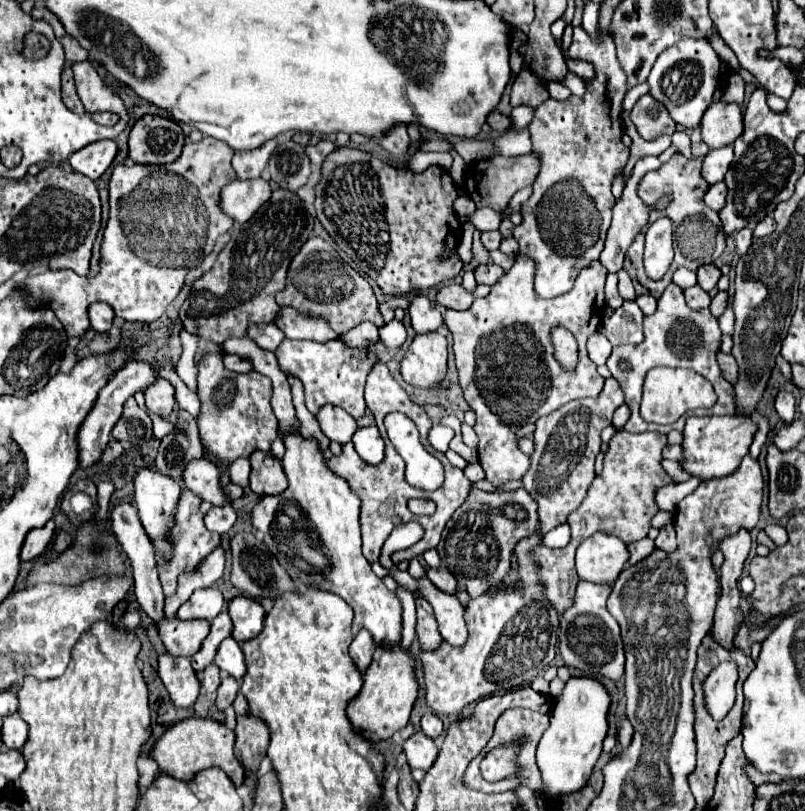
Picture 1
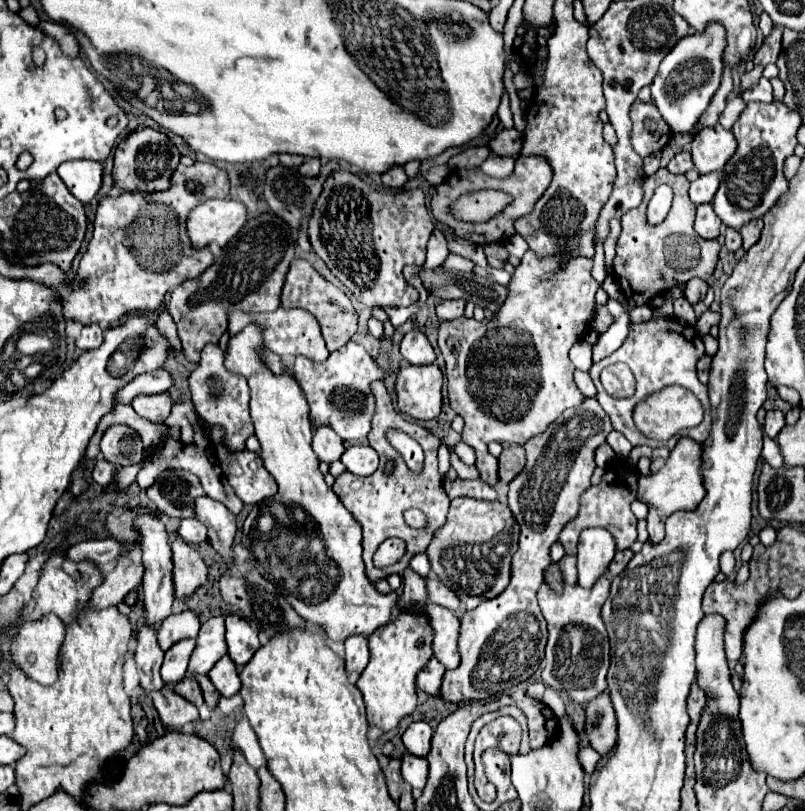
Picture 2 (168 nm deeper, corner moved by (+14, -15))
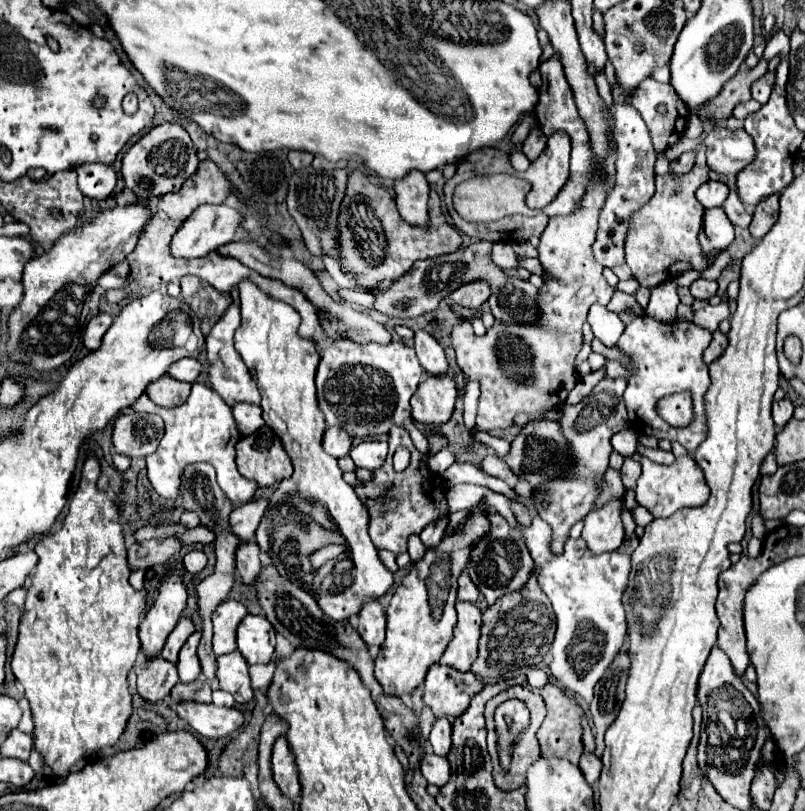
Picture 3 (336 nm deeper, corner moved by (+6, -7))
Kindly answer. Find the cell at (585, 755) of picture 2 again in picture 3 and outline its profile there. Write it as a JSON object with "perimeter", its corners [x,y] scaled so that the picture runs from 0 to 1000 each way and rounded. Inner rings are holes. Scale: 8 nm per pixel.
{"perimeter":[[[723,930],[720,935],[720,949],[728,959],[730,967],[738,967],[743,959],[745,959],[745,952],[748,952],[748,940],[738,932],[738,930]]]}

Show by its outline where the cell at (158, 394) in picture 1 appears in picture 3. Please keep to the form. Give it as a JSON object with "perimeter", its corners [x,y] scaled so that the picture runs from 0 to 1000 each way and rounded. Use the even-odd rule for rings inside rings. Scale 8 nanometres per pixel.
{"perimeter":[[[209,461],[186,471],[184,478],[181,478],[181,486],[186,488],[186,493],[191,493],[194,498],[201,498],[201,501],[224,501],[224,498],[229,498],[229,493],[234,491],[234,483],[236,483],[234,471],[224,471],[214,464],[209,464]]]}

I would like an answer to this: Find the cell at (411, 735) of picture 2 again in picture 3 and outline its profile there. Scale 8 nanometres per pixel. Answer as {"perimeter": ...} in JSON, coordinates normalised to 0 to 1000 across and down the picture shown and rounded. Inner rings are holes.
{"perimeter":[[[554,885],[542,888],[542,893],[537,895],[537,903],[532,908],[532,917],[537,920],[537,925],[544,932],[557,932],[557,927],[561,922],[561,893]]]}

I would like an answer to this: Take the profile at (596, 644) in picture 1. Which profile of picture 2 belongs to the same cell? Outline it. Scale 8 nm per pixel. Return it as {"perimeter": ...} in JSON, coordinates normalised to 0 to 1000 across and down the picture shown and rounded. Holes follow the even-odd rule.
{"perimeter":[[[701,686],[696,691],[701,705],[701,730],[691,735],[678,720],[668,727],[668,745],[681,767],[678,821],[673,838],[693,853],[706,853],[713,866],[728,868],[753,851],[753,829],[758,819],[755,782],[745,764],[745,750],[755,737],[758,718],[748,710],[738,725],[725,727],[716,720],[716,686]]]}

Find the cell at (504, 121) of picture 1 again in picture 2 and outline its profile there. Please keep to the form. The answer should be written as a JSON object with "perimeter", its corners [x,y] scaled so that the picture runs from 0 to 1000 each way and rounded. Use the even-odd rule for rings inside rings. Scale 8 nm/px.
{"perimeter":[[[621,160],[609,175],[606,182],[619,192],[643,192],[648,178],[648,165],[636,160]]]}

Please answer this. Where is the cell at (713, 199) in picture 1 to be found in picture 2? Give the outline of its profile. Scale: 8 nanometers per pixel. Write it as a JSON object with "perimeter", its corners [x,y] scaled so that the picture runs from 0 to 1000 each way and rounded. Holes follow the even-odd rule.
{"perimeter":[[[870,252],[867,254],[862,284],[872,293],[892,293],[892,289],[894,289],[894,269],[887,264],[884,252]]]}

